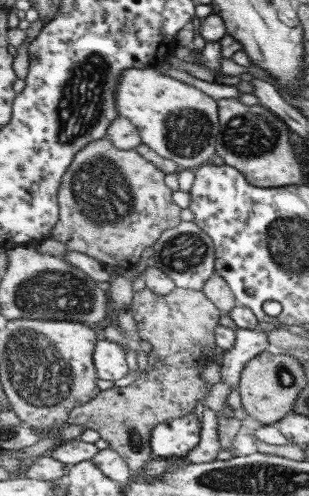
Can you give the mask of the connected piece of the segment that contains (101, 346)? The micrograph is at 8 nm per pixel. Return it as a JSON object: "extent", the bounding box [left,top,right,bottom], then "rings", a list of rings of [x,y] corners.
{"extent":[96,339,130,380],"rings":[[[102,339],[96,344],[96,369],[103,380],[121,380],[130,373],[125,350],[117,342]]]}

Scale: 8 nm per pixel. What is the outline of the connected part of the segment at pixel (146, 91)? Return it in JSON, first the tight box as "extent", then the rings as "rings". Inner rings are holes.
{"extent":[116,68,220,169],"rings":[[[128,68],[117,86],[116,103],[120,117],[125,117],[139,130],[142,141],[165,158],[175,160],[181,168],[197,169],[217,160],[216,142],[220,134],[220,105],[203,90],[166,76],[157,71],[157,68],[140,69]]]}

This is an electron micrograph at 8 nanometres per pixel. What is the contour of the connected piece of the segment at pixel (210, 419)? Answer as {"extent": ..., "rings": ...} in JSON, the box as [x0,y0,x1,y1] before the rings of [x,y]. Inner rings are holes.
{"extent":[186,407,224,464],"rings":[[[205,407],[205,412],[200,443],[186,458],[192,464],[214,462],[219,456],[219,452],[224,450],[218,433],[218,417],[211,413],[211,408]]]}

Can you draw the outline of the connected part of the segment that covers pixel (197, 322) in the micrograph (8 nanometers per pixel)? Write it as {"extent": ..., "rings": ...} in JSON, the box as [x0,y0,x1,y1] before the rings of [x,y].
{"extent":[69,287,222,475],"rings":[[[149,287],[134,292],[133,302],[125,308],[136,320],[138,333],[142,340],[149,342],[152,350],[147,354],[147,366],[142,373],[126,387],[113,388],[101,391],[91,402],[74,408],[69,423],[98,430],[102,439],[106,440],[112,449],[115,449],[129,465],[131,473],[139,475],[145,465],[149,464],[152,451],[152,432],[161,423],[173,418],[183,418],[191,414],[197,406],[197,402],[206,402],[211,394],[214,384],[203,380],[203,370],[209,366],[212,357],[205,354],[207,348],[215,350],[218,344],[216,341],[216,328],[221,324],[222,310],[209,297],[200,290],[176,289],[163,295],[155,294]]]}

